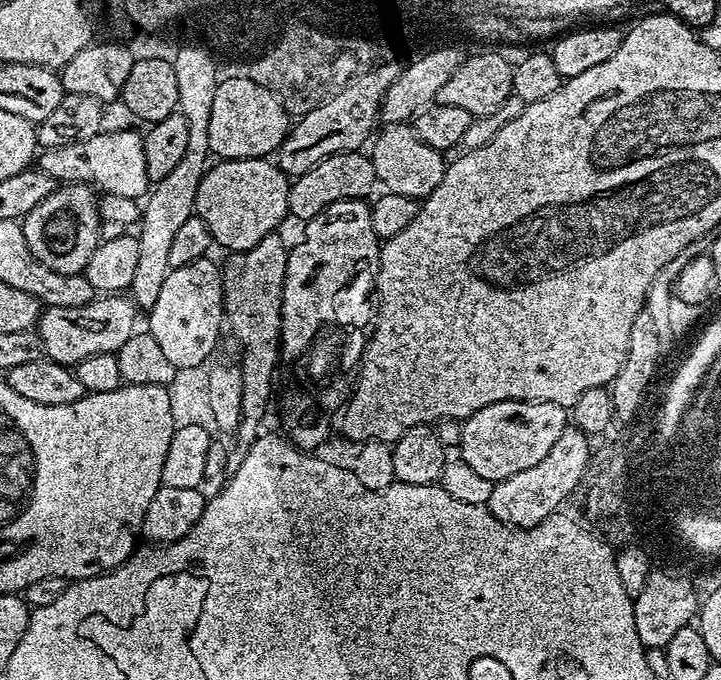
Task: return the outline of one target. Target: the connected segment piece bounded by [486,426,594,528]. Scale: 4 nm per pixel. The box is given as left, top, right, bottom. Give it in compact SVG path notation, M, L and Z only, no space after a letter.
M575 426L565 428L558 442L554 442L550 454L546 454L538 466L530 466L530 470L518 470L518 474L510 478L495 481L487 508L503 524L511 524L513 528L533 528L548 516L557 515L561 511L560 503L579 486L580 479L589 471L594 448L588 443L590 437L583 429Z

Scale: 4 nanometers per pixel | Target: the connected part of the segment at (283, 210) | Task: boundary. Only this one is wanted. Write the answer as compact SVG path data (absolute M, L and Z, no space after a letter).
M271 159L220 160L205 171L202 182L198 186L195 215L199 216L202 222L206 222L212 239L217 245L221 244L229 253L244 252L262 242L267 235L275 233L280 228L278 226L283 222L284 216L289 215L289 183L289 177L285 176Z

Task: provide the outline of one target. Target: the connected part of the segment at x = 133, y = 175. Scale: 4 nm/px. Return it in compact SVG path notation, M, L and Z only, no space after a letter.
M101 130L94 138L74 142L60 148L56 164L60 164L60 182L87 184L101 193L122 195L139 201L149 191L144 136L139 132L108 132Z

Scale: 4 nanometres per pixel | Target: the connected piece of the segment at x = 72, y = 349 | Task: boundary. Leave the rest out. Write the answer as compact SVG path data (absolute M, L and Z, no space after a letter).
M108 294L77 308L45 307L38 321L43 355L59 364L74 366L82 358L90 358L90 354L115 354L137 331L136 315L136 305L124 294Z

